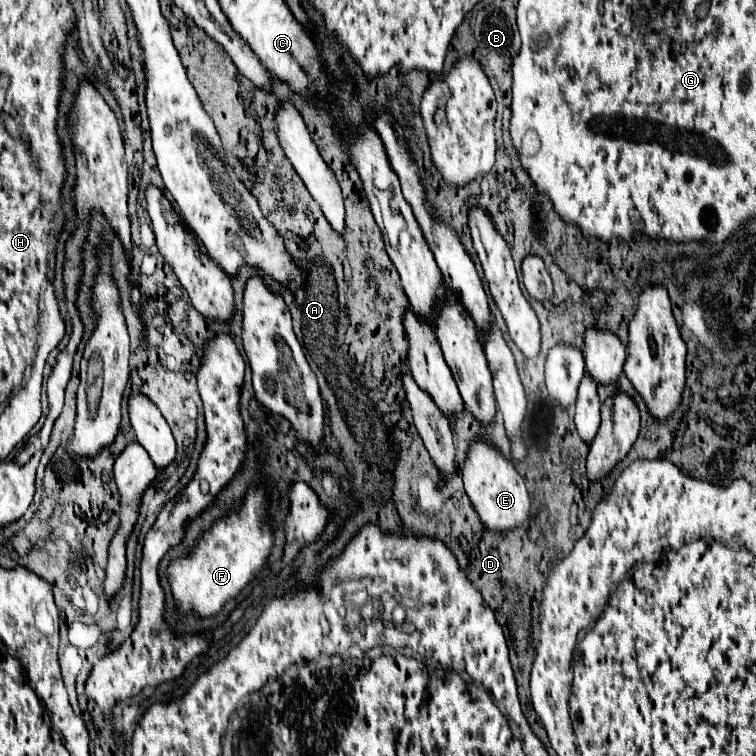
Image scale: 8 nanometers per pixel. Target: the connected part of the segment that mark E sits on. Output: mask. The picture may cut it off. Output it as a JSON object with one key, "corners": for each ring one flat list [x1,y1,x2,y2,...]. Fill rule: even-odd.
{"corners":[[478,437,470,441,464,465,460,467,460,475,464,481,464,489,476,507,480,521,492,531,508,531,512,527,520,527,522,523,532,519,530,497,524,485,524,479,514,467,514,461,500,453,486,437]]}

